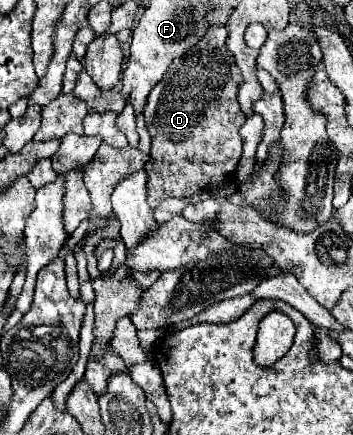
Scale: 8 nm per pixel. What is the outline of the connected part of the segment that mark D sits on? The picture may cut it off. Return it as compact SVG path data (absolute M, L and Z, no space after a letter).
M224 25L210 29L204 39L200 39L185 55L170 63L162 81L148 95L144 121L152 137L152 151L144 169L148 173L146 187L148 203L152 209L156 209L166 197L192 197L214 185L228 185L234 181L234 171L240 161L244 143L238 131L244 125L246 117L240 111L236 99L240 83L243 82L242 73L234 65L233 56L226 48L226 35L228 31Z

